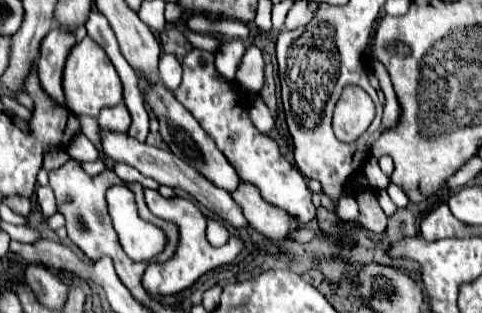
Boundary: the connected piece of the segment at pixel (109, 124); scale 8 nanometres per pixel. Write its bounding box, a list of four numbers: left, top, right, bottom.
[99,104,131,132]

